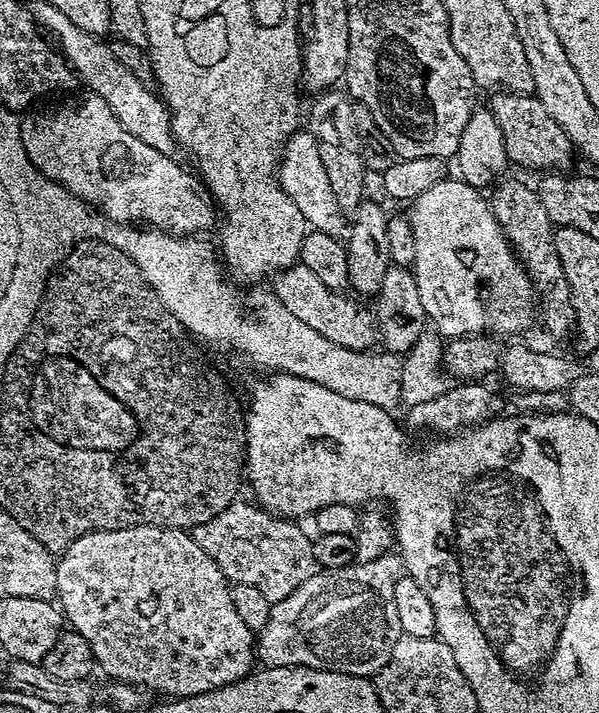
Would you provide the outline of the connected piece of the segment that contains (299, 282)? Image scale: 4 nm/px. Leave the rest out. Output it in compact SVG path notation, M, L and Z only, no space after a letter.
M297 262L288 268L281 268L271 280L271 295L274 299L286 310L290 310L299 321L306 322L313 330L318 330L323 337L358 352L367 352L377 347L378 329L375 315L369 309L367 312L366 309L351 304L344 297L343 291L325 286L312 271L306 270L304 264Z

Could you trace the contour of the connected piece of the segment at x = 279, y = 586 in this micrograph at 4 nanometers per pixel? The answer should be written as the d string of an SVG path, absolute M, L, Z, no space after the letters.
M233 502L210 522L191 529L190 535L214 558L232 584L254 586L254 590L262 590L269 602L284 599L317 573L314 550L307 539L304 541L304 532L296 525L299 523L266 512L255 503L240 503Z

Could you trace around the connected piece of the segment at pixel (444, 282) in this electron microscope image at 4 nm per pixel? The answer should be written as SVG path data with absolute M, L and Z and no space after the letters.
M445 178L430 190L411 201L406 215L414 234L414 271L418 294L422 294L424 315L436 323L435 331L444 338L459 338L473 334L491 334L496 338L512 336L532 324L537 311L537 295L533 292L528 270L513 251L492 213L489 201L481 189L459 178Z

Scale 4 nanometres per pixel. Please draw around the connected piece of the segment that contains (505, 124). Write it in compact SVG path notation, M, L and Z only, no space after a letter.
M496 90L491 93L492 101L487 102L486 108L492 112L497 124L502 130L502 140L508 160L514 165L521 164L524 168L544 168L540 170L568 170L574 157L574 149L570 138L550 118L546 106L535 94Z

